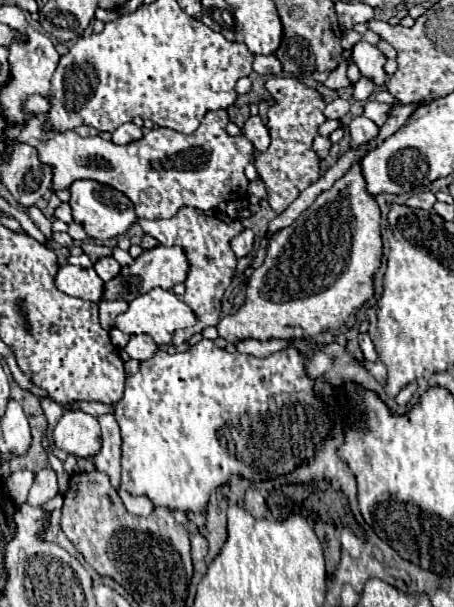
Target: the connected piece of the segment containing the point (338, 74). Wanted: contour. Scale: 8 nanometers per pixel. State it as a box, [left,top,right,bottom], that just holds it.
[324,50,352,90]

